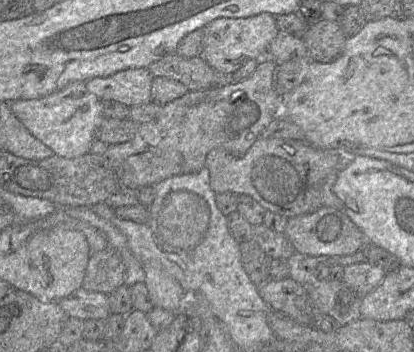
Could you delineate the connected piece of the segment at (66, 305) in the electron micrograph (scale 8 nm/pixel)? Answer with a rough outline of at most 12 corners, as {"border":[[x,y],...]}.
{"border":[[82,287],[58,304],[68,317],[106,320],[107,294]]}

